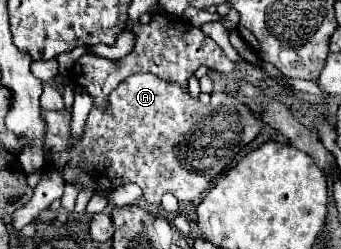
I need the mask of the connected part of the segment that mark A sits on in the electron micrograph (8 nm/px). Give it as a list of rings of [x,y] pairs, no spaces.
[[[133,74],[129,76],[117,90],[113,90],[107,98],[109,108],[93,108],[87,116],[85,130],[81,138],[71,136],[71,112],[55,112],[41,110],[41,116],[47,124],[47,132],[43,138],[45,166],[47,170],[59,170],[67,184],[77,186],[79,190],[89,188],[93,192],[111,192],[129,182],[137,184],[143,190],[143,198],[147,204],[161,204],[161,196],[171,192],[179,202],[191,202],[201,198],[217,180],[217,176],[225,174],[231,160],[251,142],[263,128],[263,120],[255,114],[247,104],[239,102],[231,94],[213,92],[211,104],[203,106],[197,98],[189,96],[189,90],[175,84],[165,82],[153,74]]]

